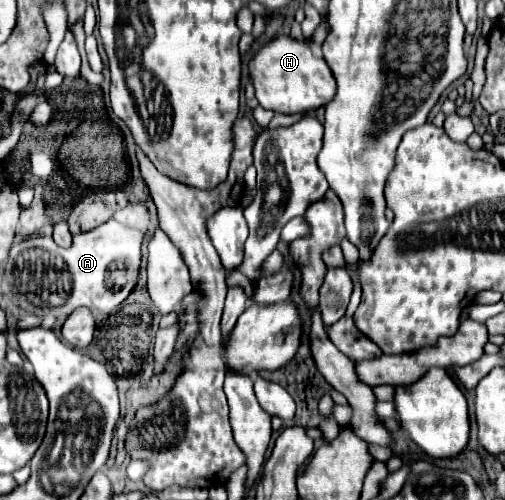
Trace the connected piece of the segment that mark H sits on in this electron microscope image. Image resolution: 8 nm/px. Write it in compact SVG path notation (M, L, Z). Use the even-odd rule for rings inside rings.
M286 35L270 41L252 57L250 75L254 79L256 99L260 105L276 113L308 113L328 105L336 97L336 81L326 61L316 57L310 45Z

